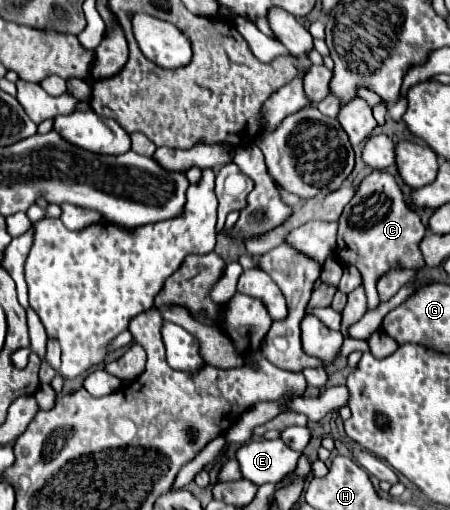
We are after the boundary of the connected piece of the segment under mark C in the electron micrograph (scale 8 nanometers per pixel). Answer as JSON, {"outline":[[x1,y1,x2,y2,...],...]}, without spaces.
{"outline":[[372,171,366,175,350,203,344,207,338,219,338,239,334,255,342,265,354,265,360,269,364,279,364,289,368,297,368,307,378,307,376,283,380,277,390,273,390,269,422,269,424,257,420,251,420,241,426,235,426,227,418,213,408,205,404,193,398,189,394,177,386,171]]}

